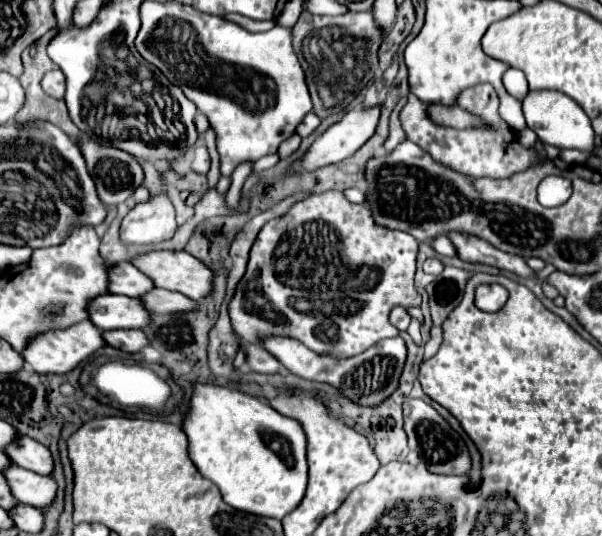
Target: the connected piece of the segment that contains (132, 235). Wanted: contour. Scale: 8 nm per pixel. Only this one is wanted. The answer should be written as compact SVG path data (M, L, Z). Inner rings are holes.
M166 196L150 198L146 204L136 204L120 226L122 244L160 244L176 232L174 206Z

